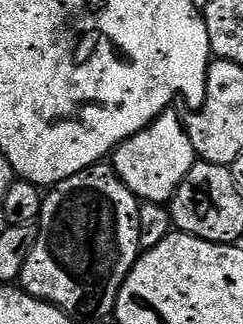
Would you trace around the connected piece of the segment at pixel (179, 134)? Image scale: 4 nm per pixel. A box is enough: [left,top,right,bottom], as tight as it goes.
[111,111,199,205]

